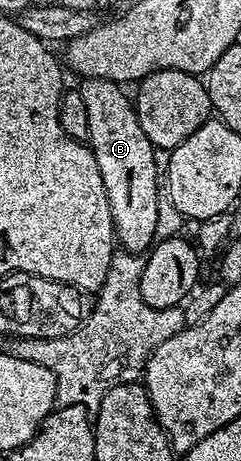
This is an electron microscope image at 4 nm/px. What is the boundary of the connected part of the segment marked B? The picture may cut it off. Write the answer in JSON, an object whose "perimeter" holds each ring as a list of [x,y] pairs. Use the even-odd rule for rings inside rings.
{"perimeter":[[[90,77],[80,82],[83,104],[87,106],[87,142],[95,155],[95,163],[99,163],[99,171],[103,175],[103,187],[107,187],[107,203],[111,207],[113,220],[113,236],[116,244],[128,253],[144,254],[158,240],[155,235],[155,223],[159,219],[158,198],[159,169],[157,173],[157,157],[155,146],[147,135],[143,135],[143,127],[139,127],[139,119],[134,102],[124,93],[122,86],[116,81],[95,79]]]}

